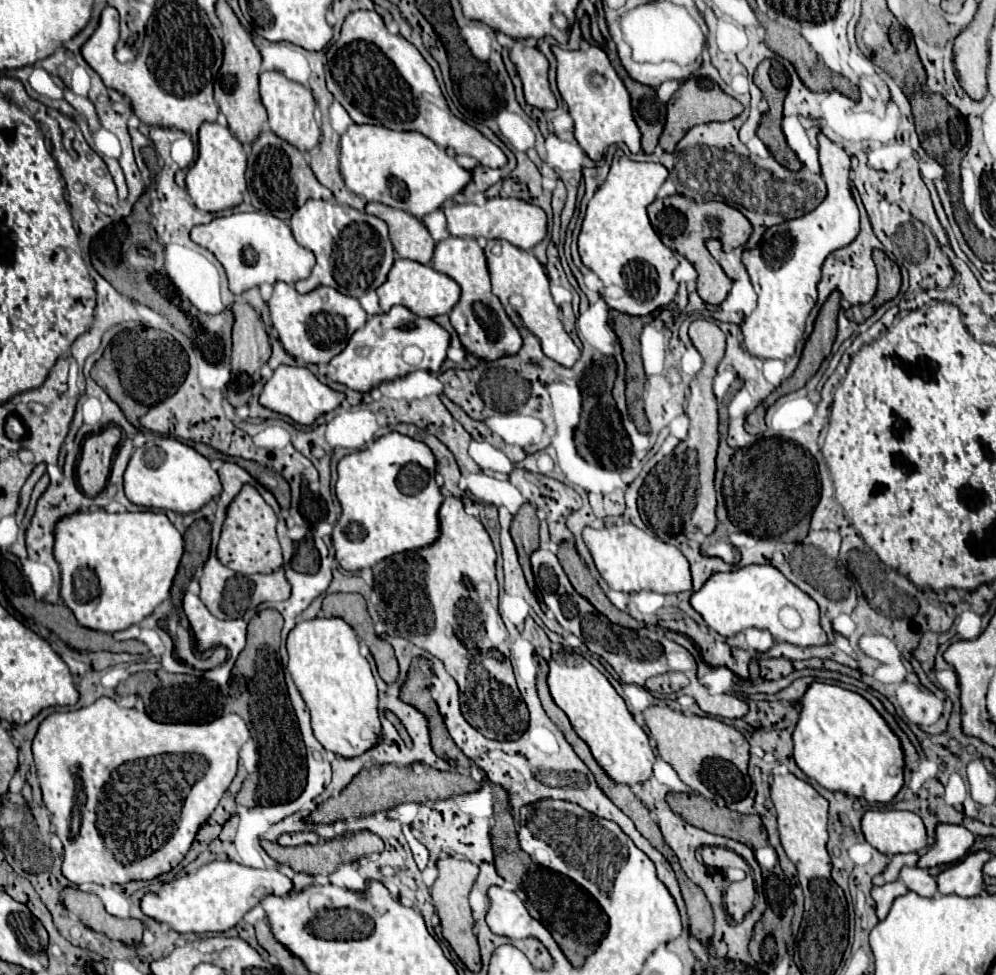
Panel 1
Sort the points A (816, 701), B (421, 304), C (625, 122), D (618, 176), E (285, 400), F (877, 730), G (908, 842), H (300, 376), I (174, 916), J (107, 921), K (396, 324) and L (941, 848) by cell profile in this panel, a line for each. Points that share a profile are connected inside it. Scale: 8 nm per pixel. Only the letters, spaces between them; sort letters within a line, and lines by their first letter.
A F
B
C
D
E H
G
I
J
K
L

